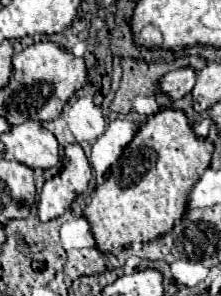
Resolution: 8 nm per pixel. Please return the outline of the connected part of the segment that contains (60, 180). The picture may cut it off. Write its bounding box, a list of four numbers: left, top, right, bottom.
[37,143,91,223]

